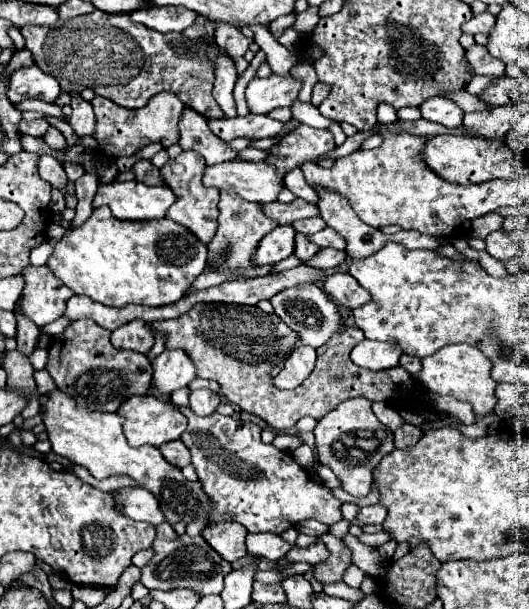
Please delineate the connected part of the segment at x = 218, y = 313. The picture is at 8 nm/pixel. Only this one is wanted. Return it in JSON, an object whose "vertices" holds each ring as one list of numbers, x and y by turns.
{"vertices":[[196,303,182,317,166,319,166,321,152,321,150,327,154,331,164,331,166,349,182,349,182,351,188,353,188,357,196,365,196,375,198,377,218,381,220,391,228,397,230,403,238,405,242,411,248,411,248,413,254,413,254,415,262,417,272,429,278,429,278,431,292,429,298,423,298,419,306,417,306,415,310,415,314,419,322,419,328,411,338,407,342,401,348,401,348,399,354,399,354,397,366,397,370,401,386,401,390,405,396,405,400,401,400,405,406,403,406,407,412,407,412,409,418,409,420,405,424,405,424,391,420,391,418,383,402,367,392,367,392,369,384,369,384,371,368,371,368,369,362,369,356,363,352,363,350,351,352,351,354,345,358,345,364,339,364,333,358,327,344,327,342,333,332,335,332,339,326,345,318,347,316,349,318,359,316,359,314,371,304,379,304,383,300,387,296,387,292,391,276,389,272,385,272,377,268,375,272,371,272,367,276,367,280,363,280,359,286,355,292,341,300,339,276,315,262,313,262,311,258,311,258,307,248,307,248,305]]}

